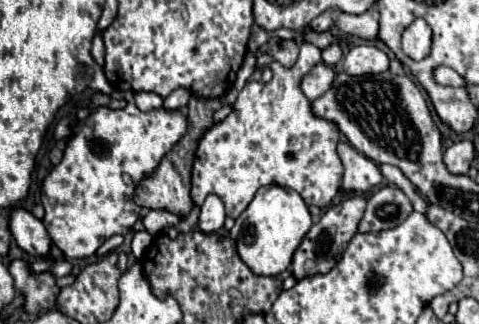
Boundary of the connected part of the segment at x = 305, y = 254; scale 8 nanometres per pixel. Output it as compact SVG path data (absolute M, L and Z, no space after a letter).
M354 196L354 198L348 198L348 200L344 200L336 206L330 206L322 214L322 218L308 230L302 244L294 252L292 274L296 276L296 280L306 278L310 274L324 274L326 270L332 270L334 262L340 258L340 254L348 246L350 238L358 232L358 222L364 214L364 208L366 208L366 198L364 196Z

